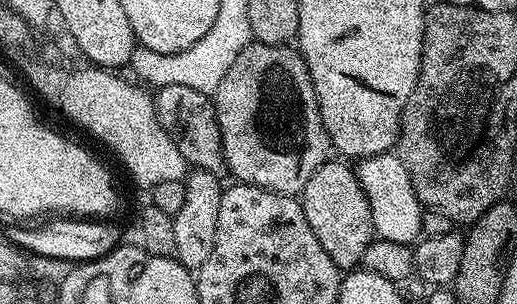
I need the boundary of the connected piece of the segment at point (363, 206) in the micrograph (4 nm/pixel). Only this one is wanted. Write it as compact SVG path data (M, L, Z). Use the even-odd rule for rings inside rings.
M326 159L315 175L307 179L301 188L299 200L303 215L307 215L307 223L311 223L311 231L315 231L315 239L319 239L323 251L331 255L338 269L352 271L360 266L363 251L367 251L375 239L371 207L367 203L367 195L363 195L363 187L356 172L350 166L348 169L344 160L333 160Z

